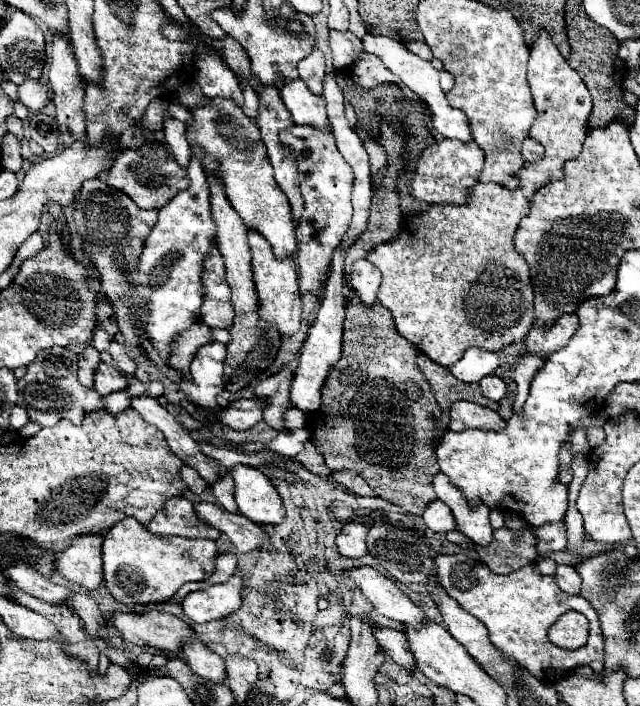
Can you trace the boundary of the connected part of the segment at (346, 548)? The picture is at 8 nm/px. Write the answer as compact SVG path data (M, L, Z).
M346 523L336 537L340 555L344 555L344 557L364 557L366 555L366 541L364 541L366 533L368 533L368 525Z

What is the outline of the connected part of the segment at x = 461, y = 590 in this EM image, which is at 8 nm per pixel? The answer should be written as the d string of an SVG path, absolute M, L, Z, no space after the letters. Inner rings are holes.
M440 555L434 559L434 563L444 591L454 597L462 609L478 617L488 627L490 641L504 655L516 659L532 675L540 675L540 679L546 683L556 683L560 677L582 665L592 667L594 673L604 671L604 637L596 611L588 601L584 601L584 597L564 593L556 585L554 577L542 575L534 563L508 575L496 575L486 569L486 565L476 563L464 555ZM570 609L584 613L590 621L590 637L580 649L560 649L546 637L550 625L554 625L554 621Z

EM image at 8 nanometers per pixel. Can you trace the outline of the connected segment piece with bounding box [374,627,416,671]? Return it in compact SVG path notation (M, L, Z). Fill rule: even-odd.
M376 627L374 635L376 635L380 647L384 649L384 653L390 655L400 667L404 667L408 671L416 669L416 661L414 661L414 655L410 653L404 633L394 631L394 629L386 629L386 627Z

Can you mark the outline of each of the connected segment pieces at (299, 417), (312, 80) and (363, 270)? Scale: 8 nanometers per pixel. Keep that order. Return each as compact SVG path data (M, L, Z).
M291 406L284 414L285 427L288 430L303 428L306 426L306 416L299 409Z
M314 47L312 53L298 63L298 73L300 73L300 79L308 85L308 89L314 91L314 95L322 95L326 65L324 65L324 55L318 47Z
M360 259L352 265L352 273L348 277L350 287L354 289L354 293L360 297L364 307L374 307L376 299L378 299L378 289L380 289L380 271L378 267L374 267L370 261Z

